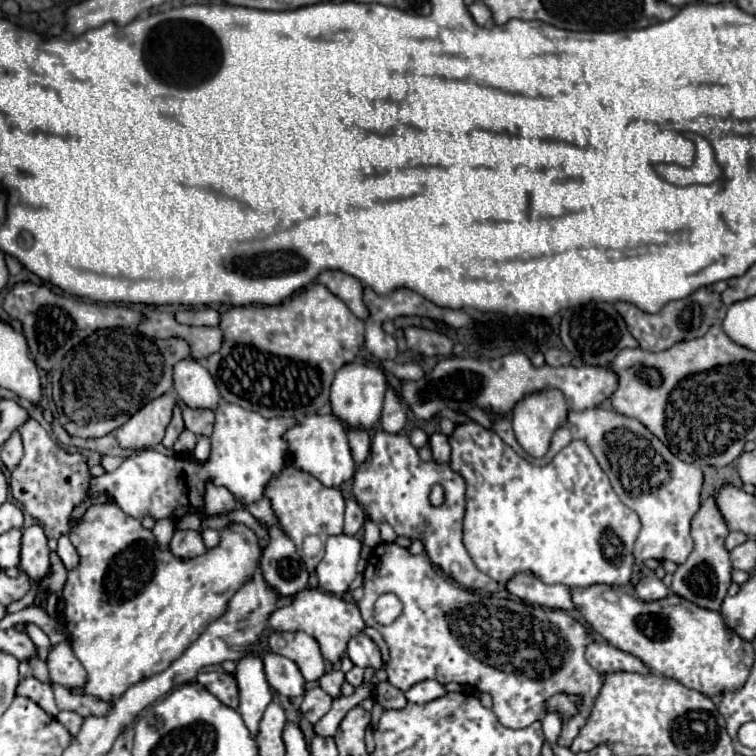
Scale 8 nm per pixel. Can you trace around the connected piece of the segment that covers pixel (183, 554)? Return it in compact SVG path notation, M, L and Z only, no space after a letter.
M176 530L170 542L170 552L176 558L196 558L206 552L202 536L196 530Z

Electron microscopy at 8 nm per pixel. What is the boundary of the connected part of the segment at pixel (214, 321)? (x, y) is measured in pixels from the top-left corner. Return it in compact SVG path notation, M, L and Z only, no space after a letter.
M190 308L190 310L178 310L176 320L188 326L218 326L220 314L214 308Z

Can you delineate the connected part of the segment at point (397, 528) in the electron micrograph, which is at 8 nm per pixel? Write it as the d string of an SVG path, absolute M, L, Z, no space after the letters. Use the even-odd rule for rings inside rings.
M376 430L368 460L356 468L352 492L372 522L388 522L398 536L420 540L432 564L440 566L444 574L454 578L462 588L486 594L494 594L498 590L498 582L474 566L462 544L460 522L464 518L464 478L460 478L458 472L452 472L450 464L438 464L434 460L422 462L406 434ZM434 484L440 484L446 492L446 504L442 506L430 504L430 490Z

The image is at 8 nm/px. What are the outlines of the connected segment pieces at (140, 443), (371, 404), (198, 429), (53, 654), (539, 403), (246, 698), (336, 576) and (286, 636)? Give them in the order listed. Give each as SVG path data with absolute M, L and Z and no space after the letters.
M164 394L148 402L144 408L140 408L140 412L136 412L136 416L132 416L114 432L118 444L130 450L146 450L158 446L172 418L174 402L176 398L172 394Z
M362 362L346 364L342 370L336 372L336 378L332 382L332 392L330 392L332 416L336 416L352 430L370 430L380 420L384 394L386 394L386 378L380 368Z
M184 404L182 406L182 416L184 424L190 432L196 436L210 436L212 434L212 424L214 424L214 412L212 410L194 410Z
M66 640L58 642L50 648L46 666L50 670L52 682L56 682L64 688L76 688L86 682L86 672L82 668L82 664L76 660L76 656L72 654L72 648Z
M544 390L520 400L512 410L516 440L530 456L544 456L552 432L564 424L568 406L560 390Z
M254 652L244 656L238 662L236 680L238 680L238 688L240 688L240 708L238 710L240 710L248 730L252 732L252 736L256 736L260 718L262 718L266 706L272 702L272 690L266 682L262 660Z
M348 534L330 536L326 554L316 568L318 586L330 594L342 596L356 578L356 564L360 560L360 540Z
M274 632L270 636L270 650L296 662L308 682L318 680L326 672L318 642L304 632Z

